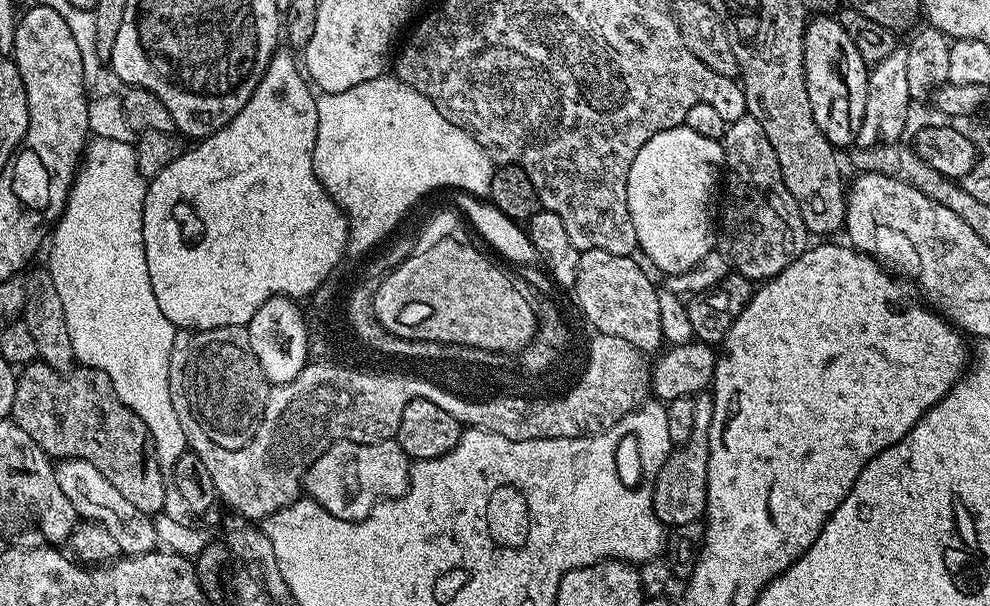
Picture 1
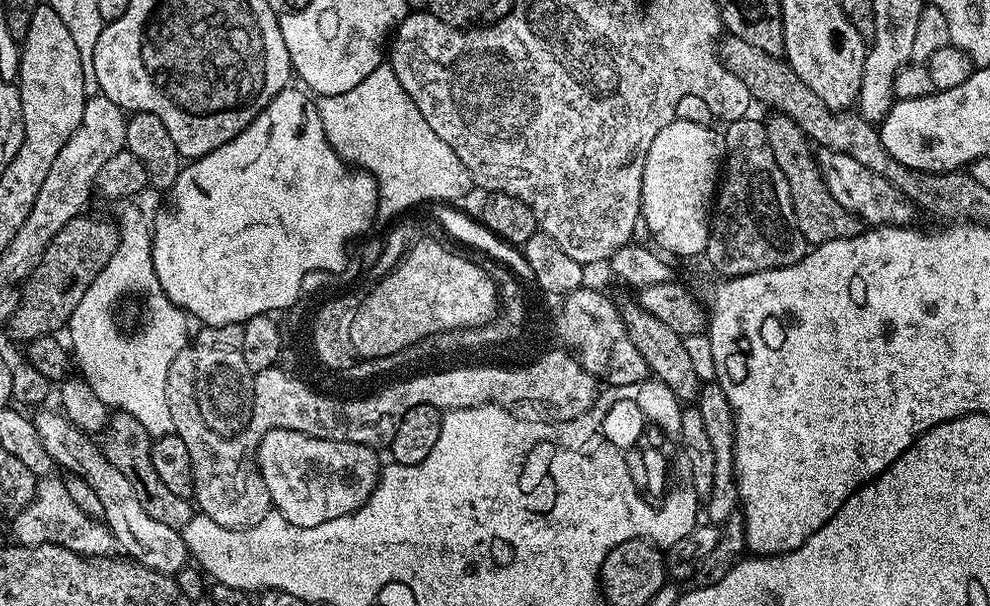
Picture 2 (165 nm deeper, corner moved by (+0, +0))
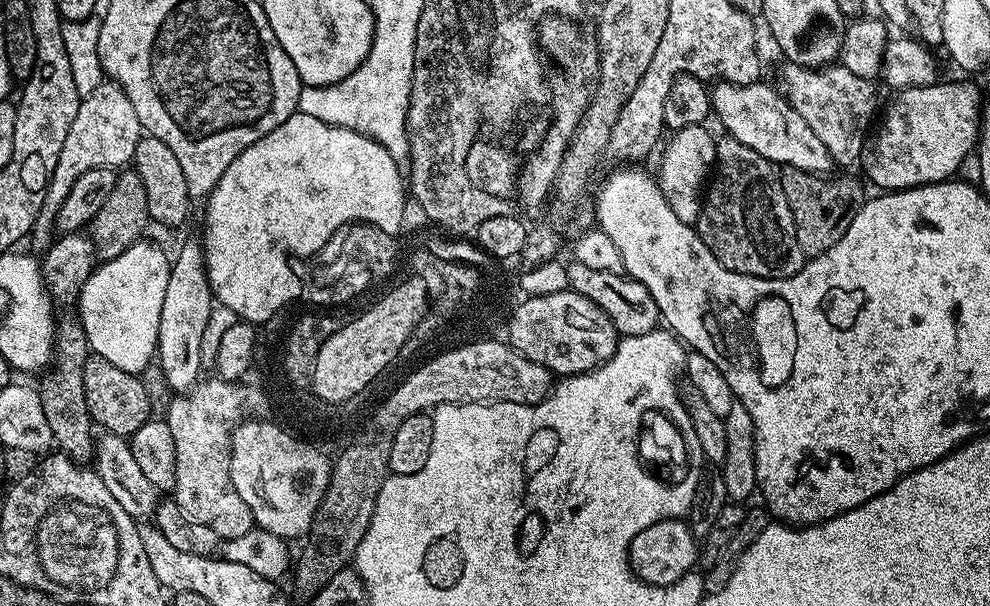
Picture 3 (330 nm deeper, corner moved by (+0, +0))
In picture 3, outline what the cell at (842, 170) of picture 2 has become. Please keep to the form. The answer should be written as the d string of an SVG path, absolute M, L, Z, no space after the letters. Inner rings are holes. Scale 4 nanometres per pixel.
M765 82L755 84L717 83L710 92L710 108L720 119L723 131L734 137L742 146L750 146L762 158L777 166L801 168L813 174L828 174L834 168L832 155L822 146L818 134L806 124L806 120L791 107L781 93L776 93Z

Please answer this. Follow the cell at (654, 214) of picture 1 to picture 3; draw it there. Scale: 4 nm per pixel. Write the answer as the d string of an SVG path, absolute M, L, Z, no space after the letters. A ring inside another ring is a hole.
M695 124L689 128L678 128L671 133L672 141L664 148L664 157L660 160L660 176L658 183L666 202L670 204L670 210L682 220L690 225L695 225L700 217L700 206L702 203L702 189L709 179L716 162L716 140L707 132L707 127Z

